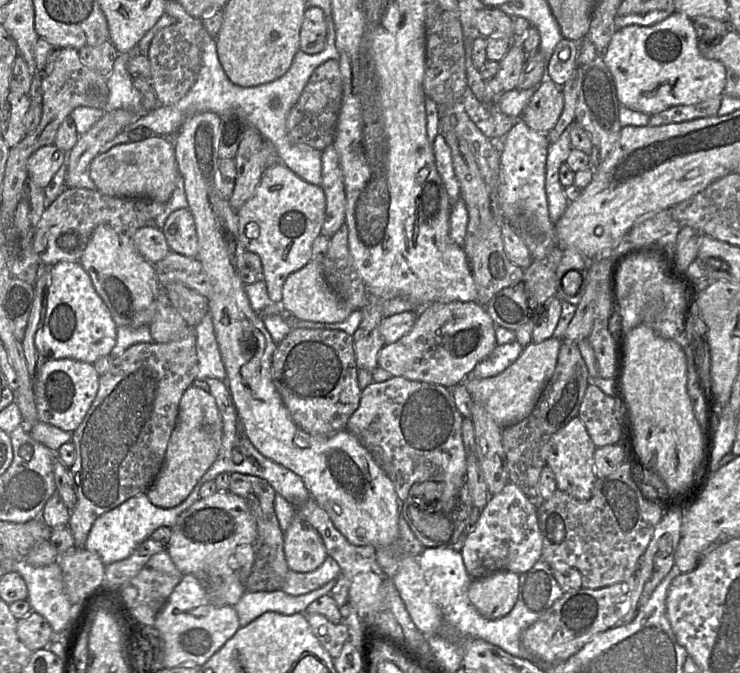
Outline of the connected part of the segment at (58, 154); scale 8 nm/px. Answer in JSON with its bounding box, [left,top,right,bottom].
[27,144,68,189]

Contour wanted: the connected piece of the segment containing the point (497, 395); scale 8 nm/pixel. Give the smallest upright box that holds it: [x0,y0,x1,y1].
[462,336,562,427]

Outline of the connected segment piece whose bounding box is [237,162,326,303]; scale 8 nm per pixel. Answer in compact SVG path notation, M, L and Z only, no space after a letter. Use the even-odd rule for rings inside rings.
M282 162L264 170L255 193L238 210L240 241L247 251L260 256L263 280L273 303L282 301L283 286L289 275L311 261L312 245L321 234L325 212L323 188L305 181ZM251 222L260 227L260 235L256 238L251 238L247 233Z

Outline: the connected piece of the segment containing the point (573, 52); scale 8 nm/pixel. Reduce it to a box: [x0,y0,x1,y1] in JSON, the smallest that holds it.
[546,39,578,87]

